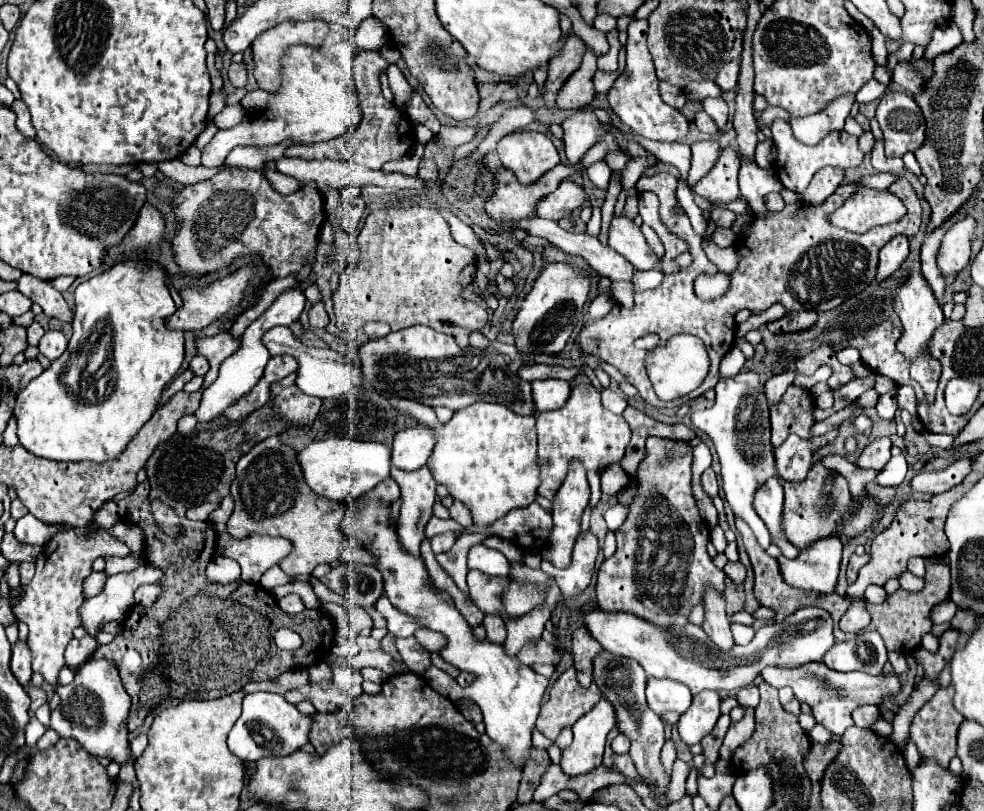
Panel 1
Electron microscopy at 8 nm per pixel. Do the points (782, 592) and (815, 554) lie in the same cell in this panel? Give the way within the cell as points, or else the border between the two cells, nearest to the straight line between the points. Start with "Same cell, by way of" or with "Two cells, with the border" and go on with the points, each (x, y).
Two cells, with the border (777, 559), (780, 564), (781, 574), (788, 585), (804, 591), (815, 591), (823, 594), (834, 594), (835, 592)

